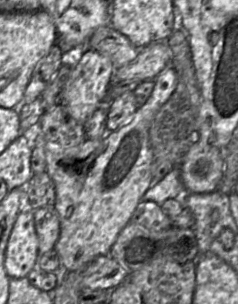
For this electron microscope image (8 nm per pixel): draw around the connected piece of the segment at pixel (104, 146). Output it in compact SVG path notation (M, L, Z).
M172 66L164 69L155 79L154 88L147 101L140 106L131 119L117 131L107 133L103 138L86 139L82 144L64 148L55 142L44 139L40 124L27 129L23 135L42 146L46 158L46 172L55 185L56 200L54 207L60 221L60 237L54 250L59 255L62 270L67 272L85 269L98 257L108 256L121 230L130 222L137 205L151 186L154 154L149 140L149 129L154 116L174 93L178 76Z

